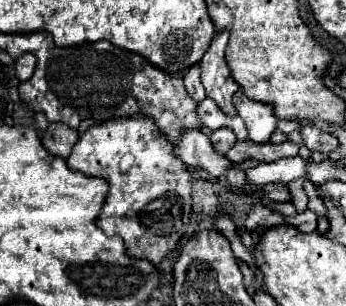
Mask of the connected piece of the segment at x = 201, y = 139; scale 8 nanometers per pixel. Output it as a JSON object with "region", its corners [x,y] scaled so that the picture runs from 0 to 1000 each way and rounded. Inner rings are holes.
{"region":[[[538,428],[526,454],[497,474],[503,474],[503,507],[514,507],[538,539],[595,559],[618,585],[676,552],[676,533],[653,507],[630,507],[618,474],[607,474],[607,448],[590,441],[584,428]]]}

